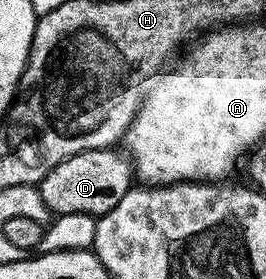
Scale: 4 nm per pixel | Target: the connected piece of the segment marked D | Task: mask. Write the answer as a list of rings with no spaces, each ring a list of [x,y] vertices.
[[[113,148],[79,152],[63,164],[59,164],[39,183],[43,200],[54,215],[59,214],[105,214],[127,193],[135,182],[135,170],[124,153],[116,154]]]

